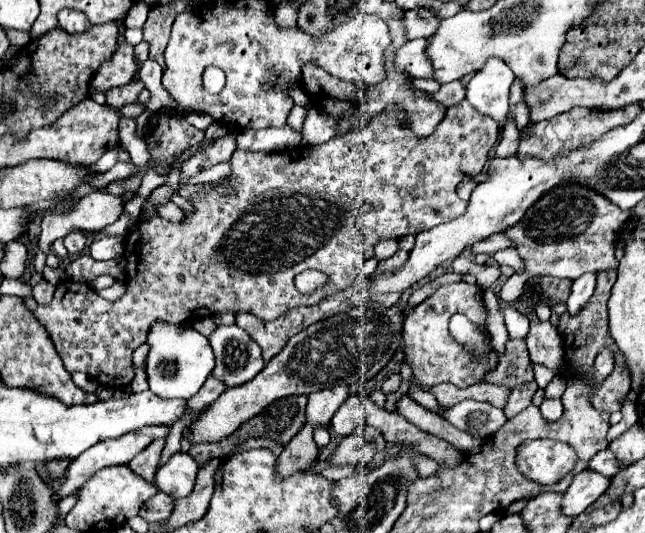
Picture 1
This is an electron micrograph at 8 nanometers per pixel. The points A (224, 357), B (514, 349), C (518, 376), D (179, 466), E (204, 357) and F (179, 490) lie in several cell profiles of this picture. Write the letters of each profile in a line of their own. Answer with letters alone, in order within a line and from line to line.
A
B C
D F
E

